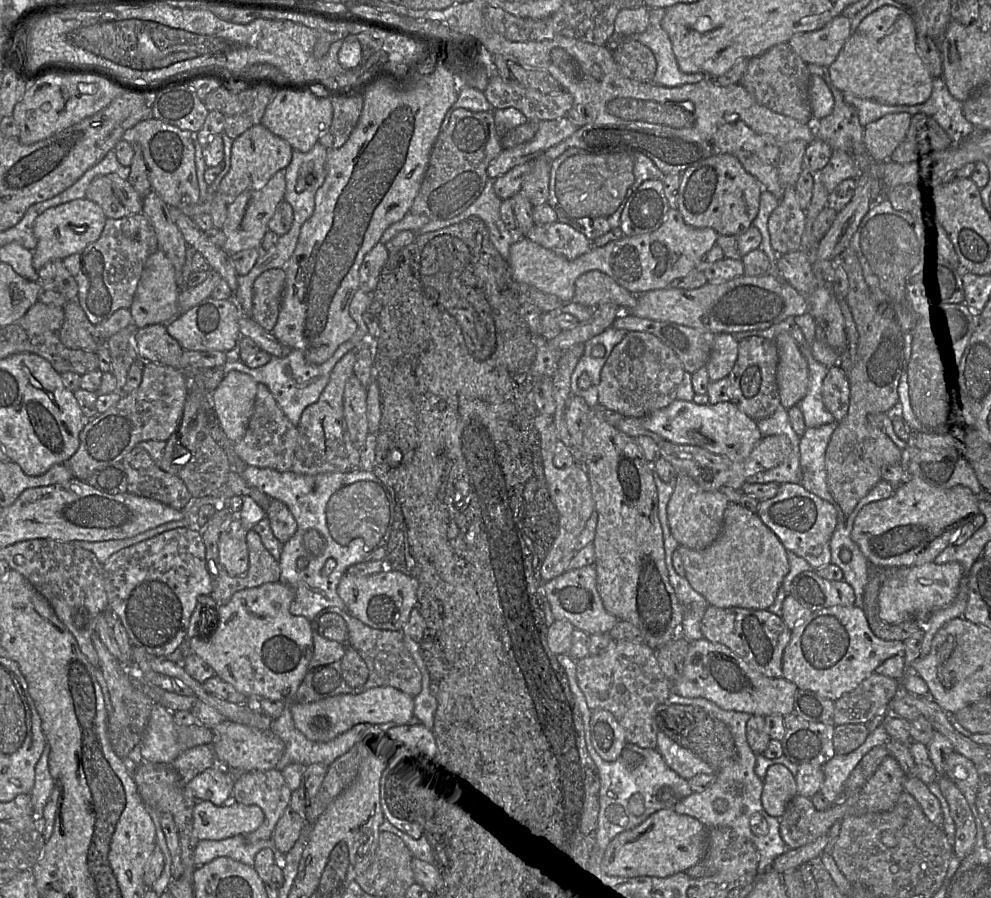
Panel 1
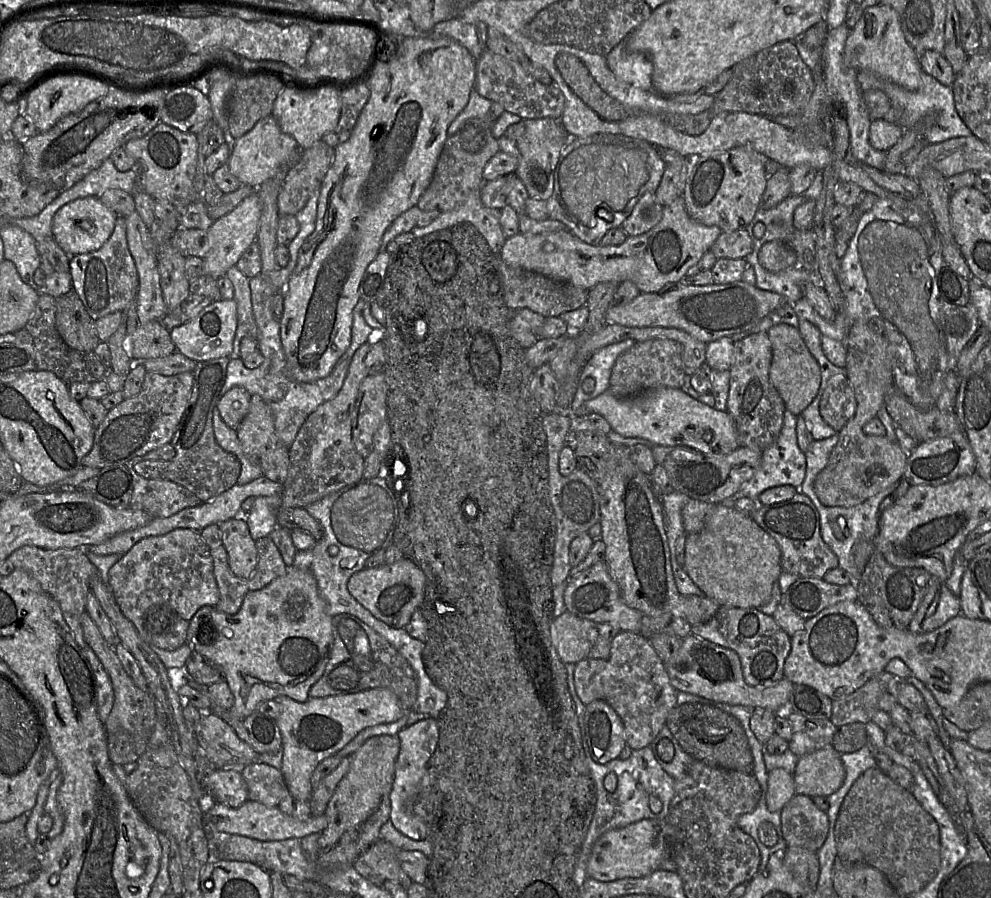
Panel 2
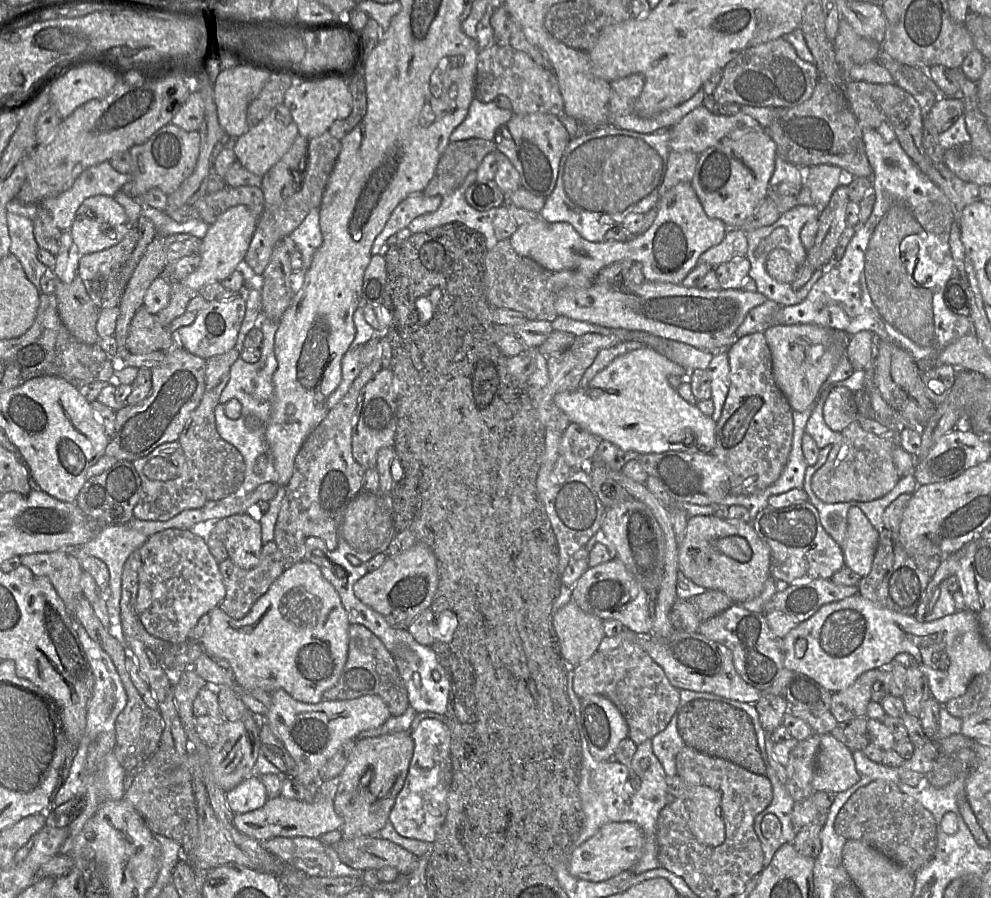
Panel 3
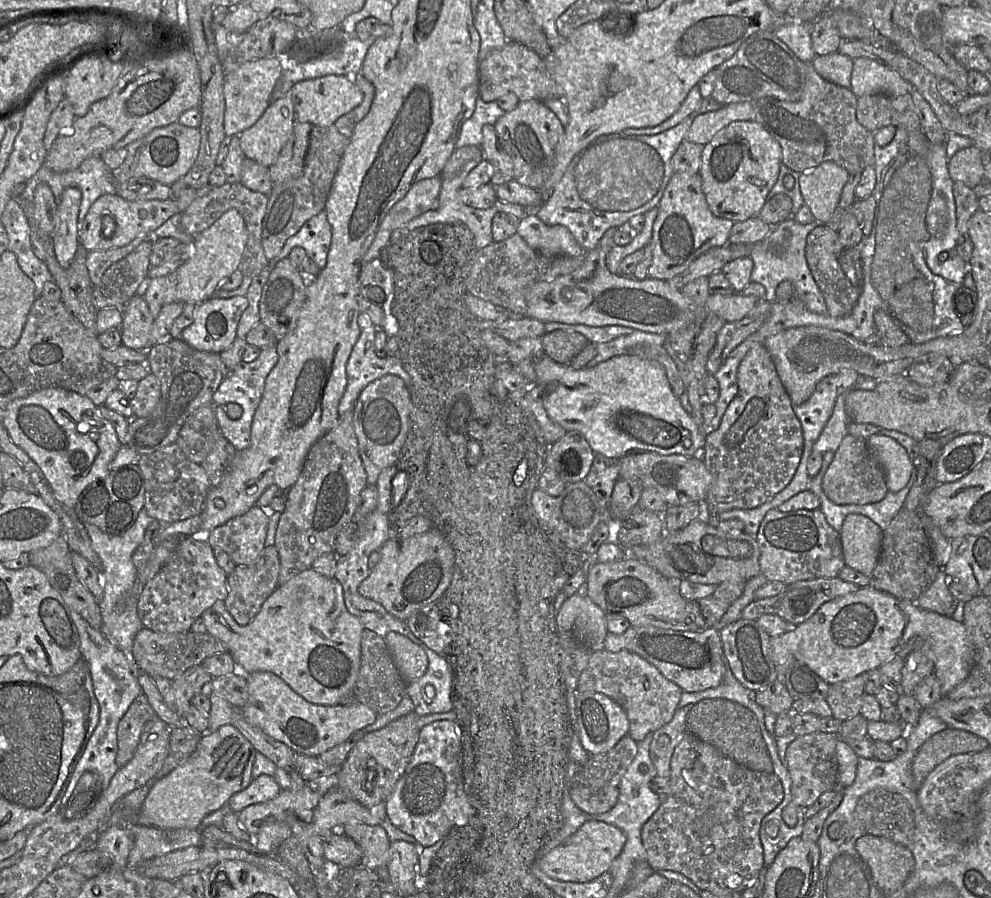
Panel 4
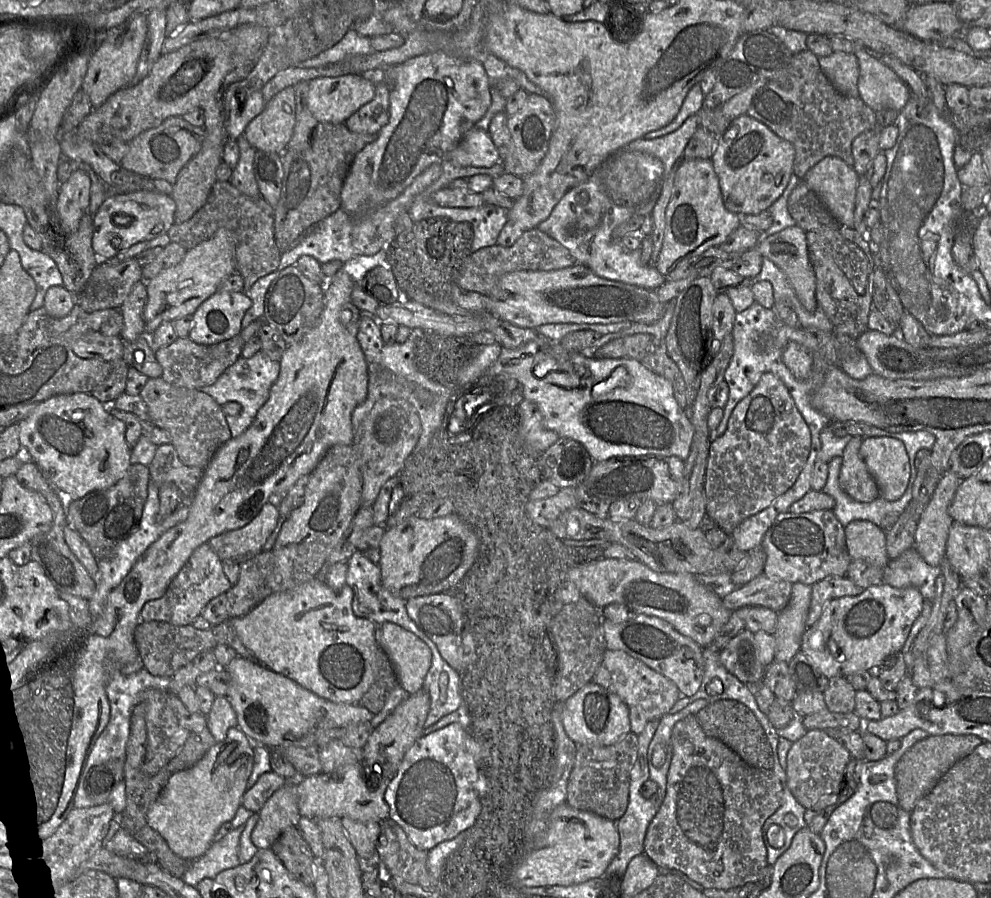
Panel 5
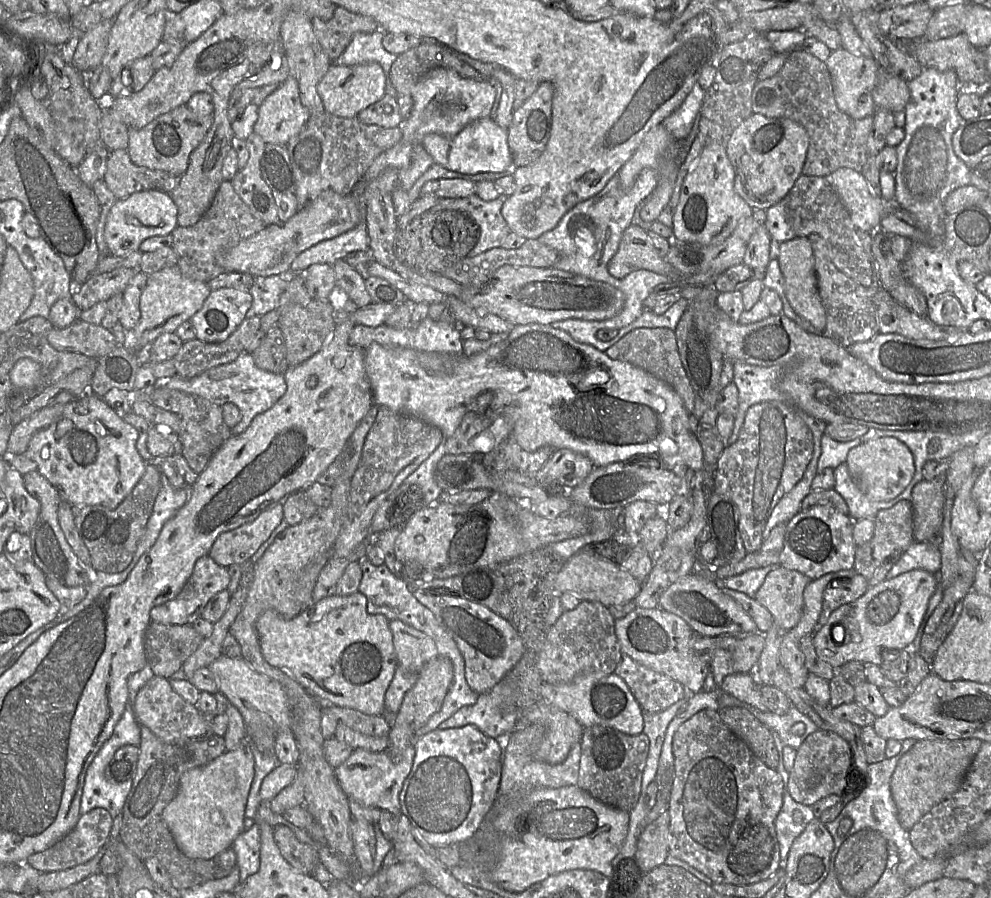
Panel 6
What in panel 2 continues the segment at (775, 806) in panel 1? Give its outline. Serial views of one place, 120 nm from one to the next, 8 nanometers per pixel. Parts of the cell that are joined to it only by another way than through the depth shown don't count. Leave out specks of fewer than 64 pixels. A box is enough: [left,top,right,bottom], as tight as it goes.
[766,768,796,812]

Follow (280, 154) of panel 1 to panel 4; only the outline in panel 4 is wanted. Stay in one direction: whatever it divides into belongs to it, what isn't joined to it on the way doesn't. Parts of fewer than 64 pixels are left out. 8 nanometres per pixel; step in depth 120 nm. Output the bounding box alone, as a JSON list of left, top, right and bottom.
[240,93,294,167]

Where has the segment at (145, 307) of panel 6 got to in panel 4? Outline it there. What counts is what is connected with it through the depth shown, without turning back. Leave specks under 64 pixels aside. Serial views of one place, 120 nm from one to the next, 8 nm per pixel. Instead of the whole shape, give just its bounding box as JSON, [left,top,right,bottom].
[139,209,246,319]

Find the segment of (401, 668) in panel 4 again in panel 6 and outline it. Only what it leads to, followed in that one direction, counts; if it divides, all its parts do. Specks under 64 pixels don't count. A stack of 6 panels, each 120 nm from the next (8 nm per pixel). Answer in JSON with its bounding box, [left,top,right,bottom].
[389,619,438,674]

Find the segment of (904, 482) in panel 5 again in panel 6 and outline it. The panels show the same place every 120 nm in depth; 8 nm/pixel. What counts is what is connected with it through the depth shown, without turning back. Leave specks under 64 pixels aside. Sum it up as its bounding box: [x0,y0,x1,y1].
[845,436,915,501]

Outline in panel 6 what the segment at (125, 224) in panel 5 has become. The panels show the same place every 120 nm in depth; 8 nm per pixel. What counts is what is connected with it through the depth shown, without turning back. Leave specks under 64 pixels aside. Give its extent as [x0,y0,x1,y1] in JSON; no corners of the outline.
[105,190,178,257]

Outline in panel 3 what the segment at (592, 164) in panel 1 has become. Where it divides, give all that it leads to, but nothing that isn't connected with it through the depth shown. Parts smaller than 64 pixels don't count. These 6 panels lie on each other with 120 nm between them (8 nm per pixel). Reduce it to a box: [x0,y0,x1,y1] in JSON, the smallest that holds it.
[539,126,671,241]

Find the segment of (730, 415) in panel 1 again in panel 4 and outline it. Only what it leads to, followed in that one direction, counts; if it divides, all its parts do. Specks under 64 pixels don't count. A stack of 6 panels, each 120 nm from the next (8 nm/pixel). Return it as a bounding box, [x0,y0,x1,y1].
[534,354,707,459]

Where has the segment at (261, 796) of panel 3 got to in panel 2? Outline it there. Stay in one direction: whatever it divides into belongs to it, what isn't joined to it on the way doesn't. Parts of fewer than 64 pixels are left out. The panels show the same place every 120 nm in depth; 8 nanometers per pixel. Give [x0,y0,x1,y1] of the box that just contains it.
[201,768,249,808]

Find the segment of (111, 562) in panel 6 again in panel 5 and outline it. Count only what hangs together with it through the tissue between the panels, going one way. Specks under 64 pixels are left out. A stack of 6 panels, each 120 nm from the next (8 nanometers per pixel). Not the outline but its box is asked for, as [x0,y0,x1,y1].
[66,464,148,560]

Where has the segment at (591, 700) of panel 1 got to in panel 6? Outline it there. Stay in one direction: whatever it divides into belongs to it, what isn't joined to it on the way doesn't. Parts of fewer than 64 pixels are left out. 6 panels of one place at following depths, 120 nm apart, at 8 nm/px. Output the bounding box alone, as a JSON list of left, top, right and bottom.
[614,655,687,713]

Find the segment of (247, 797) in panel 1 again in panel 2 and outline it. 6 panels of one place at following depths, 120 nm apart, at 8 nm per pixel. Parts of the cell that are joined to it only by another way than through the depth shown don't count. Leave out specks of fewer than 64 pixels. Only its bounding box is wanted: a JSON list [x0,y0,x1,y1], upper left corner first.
[240,762,289,807]

